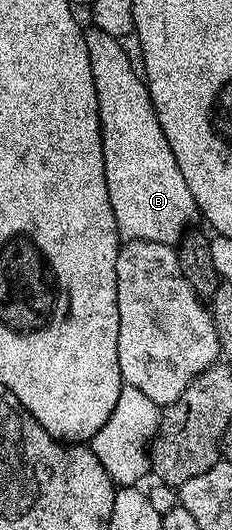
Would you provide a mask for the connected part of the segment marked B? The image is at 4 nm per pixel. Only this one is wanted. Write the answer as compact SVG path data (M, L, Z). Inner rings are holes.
M90 27L85 32L85 41L99 102L103 166L117 235L125 242L146 240L176 245L199 213L191 190L187 190L183 170L179 170L179 162L175 162L171 146L167 146L163 126L149 97L149 85L135 64L133 69L118 37Z

